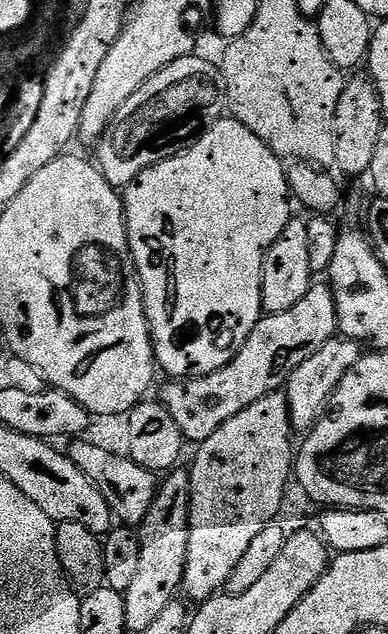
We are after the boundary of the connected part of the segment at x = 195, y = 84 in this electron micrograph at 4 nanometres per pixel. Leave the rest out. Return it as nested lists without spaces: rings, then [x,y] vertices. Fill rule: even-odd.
[[[197,57],[175,60],[170,66],[148,78],[139,88],[139,92],[128,98],[109,121],[103,136],[95,144],[95,165],[114,188],[130,186],[139,176],[139,172],[191,148],[191,144],[198,142],[226,113],[224,76],[214,63],[212,66],[207,59]]]

